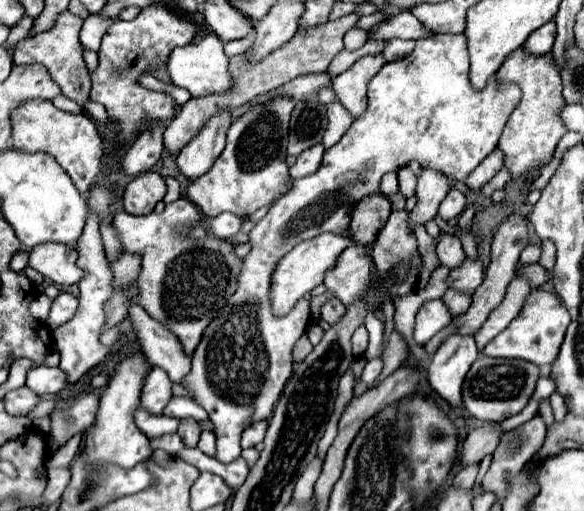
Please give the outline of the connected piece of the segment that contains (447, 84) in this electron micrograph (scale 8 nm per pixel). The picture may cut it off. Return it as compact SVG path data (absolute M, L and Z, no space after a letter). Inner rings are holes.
M433 34L429 38L419 40L415 44L415 50L407 58L387 62L369 82L367 110L351 124L351 128L343 134L343 138L335 146L325 150L321 168L311 176L295 180L291 192L281 196L269 208L265 218L261 218L249 232L251 252L241 260L237 290L231 296L231 300L227 300L223 312L215 320L211 320L207 332L203 332L203 340L199 342L199 348L195 348L193 352L191 374L183 382L191 398L207 410L209 420L215 426L215 434L217 434L215 458L219 462L231 462L239 458L241 432L251 422L267 420L271 416L273 406L279 400L293 372L291 350L309 326L309 318L311 318L309 300L305 298L301 298L287 316L275 316L271 312L271 300L269 300L271 276L277 260L281 260L287 252L291 252L295 244L315 238L317 234L323 232L343 234L351 222L353 206L363 196L379 192L379 182L385 172L397 172L399 168L407 166L411 160L417 160L421 166L435 168L447 176L457 174L457 180L463 180L473 168L479 166L479 162L487 154L491 154L497 148L499 136L507 124L509 114L519 102L521 92L515 84L499 86L495 78L491 78L485 90L479 92L471 88L467 74L469 74L469 56L467 56L467 44L463 34L455 34L455 36Z

